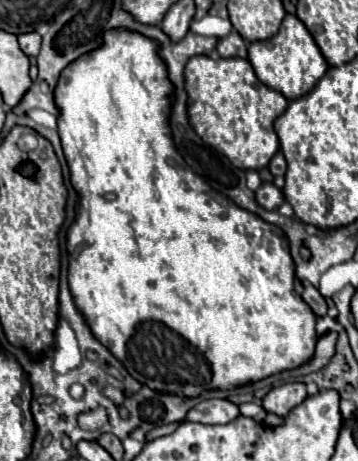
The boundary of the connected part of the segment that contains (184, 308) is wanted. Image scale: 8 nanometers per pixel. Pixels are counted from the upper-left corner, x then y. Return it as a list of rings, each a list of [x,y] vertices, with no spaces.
[[[106,31],[106,43],[102,43],[98,51],[90,51],[90,55],[74,59],[74,63],[62,71],[54,89],[54,101],[60,111],[58,135],[70,167],[70,183],[78,193],[76,219],[66,231],[70,263],[68,283],[74,303],[86,317],[94,337],[112,351],[112,355],[134,379],[154,391],[196,397],[208,389],[232,389],[306,363],[314,355],[318,333],[316,315],[294,291],[294,261],[290,257],[290,247],[284,235],[274,225],[262,221],[258,215],[246,209],[240,209],[236,203],[220,205],[210,195],[210,185],[206,185],[200,175],[192,173],[182,155],[178,155],[174,139],[170,139],[170,127],[166,127],[166,115],[170,115],[170,91],[174,91],[174,87],[170,87],[170,79],[166,79],[166,63],[158,59],[158,47],[154,47],[154,39],[138,35],[138,31]]]

